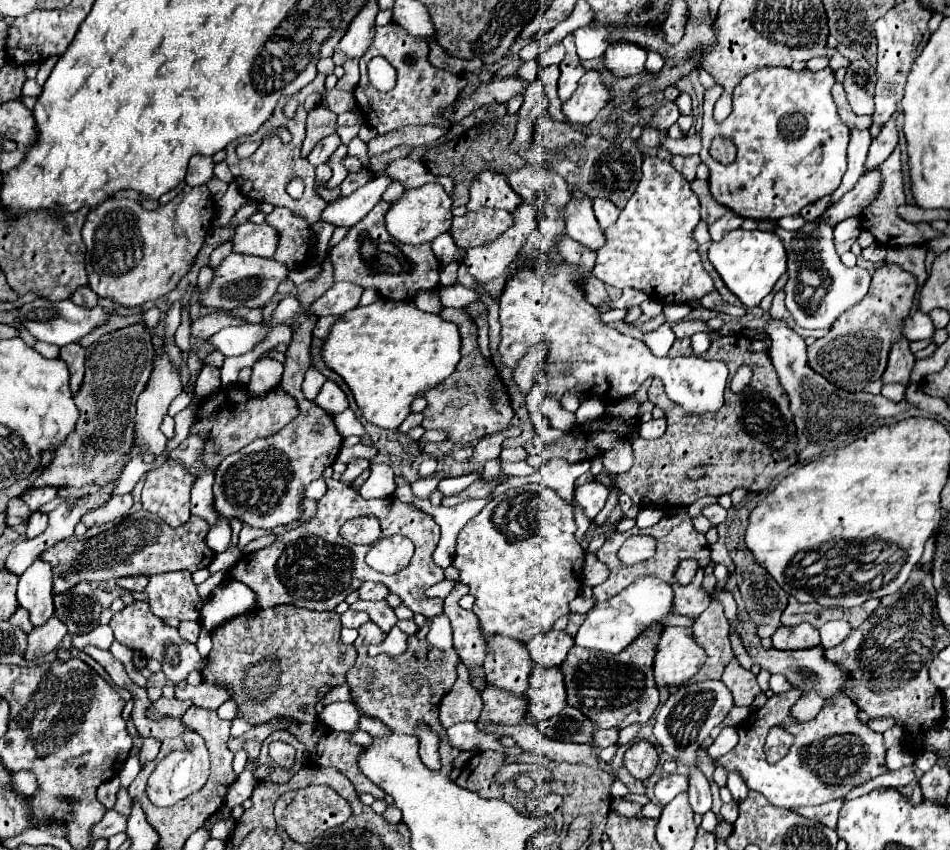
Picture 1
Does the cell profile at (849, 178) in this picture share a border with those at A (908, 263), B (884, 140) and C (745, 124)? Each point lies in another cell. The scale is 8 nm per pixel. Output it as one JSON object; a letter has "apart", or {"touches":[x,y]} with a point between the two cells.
{"A":"apart","B":{"touches":[867,155]},"C":{"touches":[847,164]}}

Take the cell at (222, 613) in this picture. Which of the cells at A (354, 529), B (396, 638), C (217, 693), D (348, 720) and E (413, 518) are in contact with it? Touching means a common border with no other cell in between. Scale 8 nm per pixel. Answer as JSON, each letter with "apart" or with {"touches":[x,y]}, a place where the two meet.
{"A":"apart","B":"apart","C":"apart","D":"apart","E":{"touches":[247,587]}}

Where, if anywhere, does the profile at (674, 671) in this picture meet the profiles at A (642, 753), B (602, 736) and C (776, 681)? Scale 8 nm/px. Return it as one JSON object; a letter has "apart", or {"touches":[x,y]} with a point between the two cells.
{"A":"apart","B":"apart","C":"apart"}

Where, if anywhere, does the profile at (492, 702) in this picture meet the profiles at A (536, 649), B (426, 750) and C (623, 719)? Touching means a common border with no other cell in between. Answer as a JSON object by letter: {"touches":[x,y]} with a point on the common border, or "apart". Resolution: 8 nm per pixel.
{"A":"apart","B":"apart","C":"apart"}

